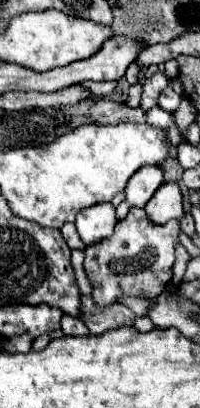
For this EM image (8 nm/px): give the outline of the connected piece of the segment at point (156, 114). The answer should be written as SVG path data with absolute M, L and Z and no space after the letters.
M153 107L151 111L147 111L147 123L153 125L153 127L163 129L163 131L167 131L167 133L173 133L173 131L175 131L175 145L179 145L179 143L183 141L183 135L181 135L179 127L175 125L173 115L167 113L167 111L163 111L161 107Z

